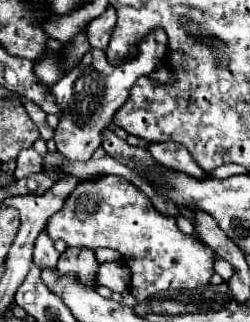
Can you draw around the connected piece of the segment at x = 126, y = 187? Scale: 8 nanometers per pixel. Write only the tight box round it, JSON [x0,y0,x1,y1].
[47,176,215,302]

